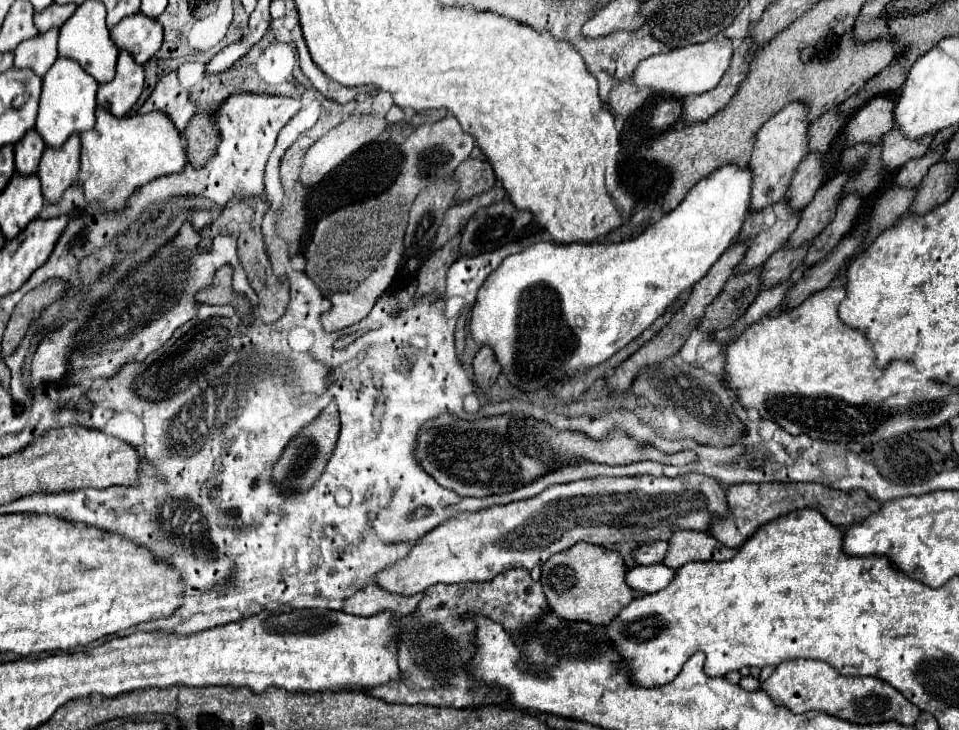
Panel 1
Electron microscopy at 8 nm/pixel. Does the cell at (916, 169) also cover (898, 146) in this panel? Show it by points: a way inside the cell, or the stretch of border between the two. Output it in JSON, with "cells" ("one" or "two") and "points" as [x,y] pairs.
{"cells":"two","points":[[893,174],[912,159],[922,157],[929,150]]}

